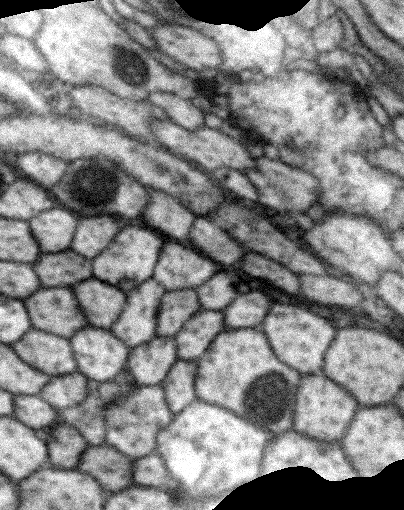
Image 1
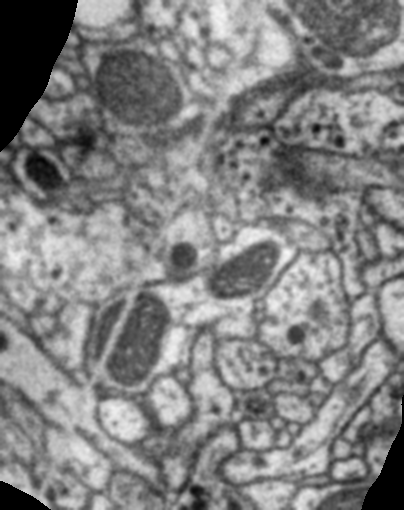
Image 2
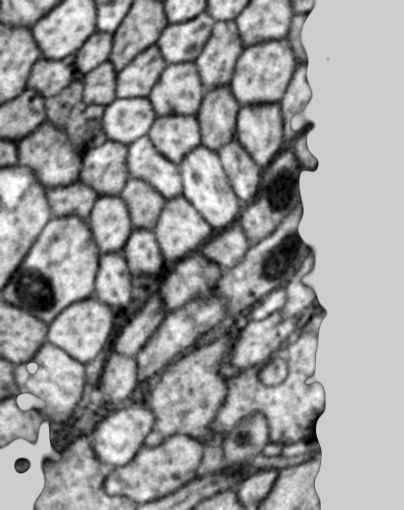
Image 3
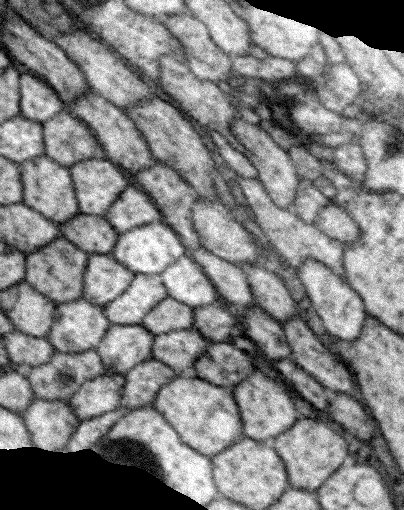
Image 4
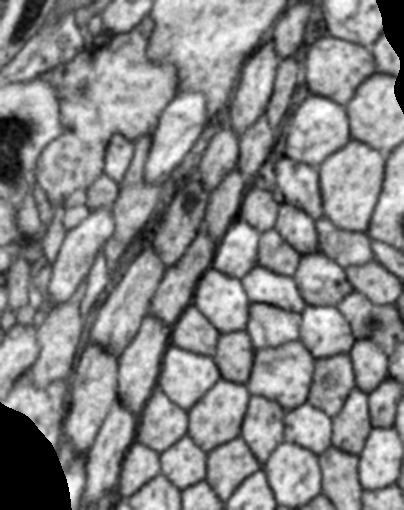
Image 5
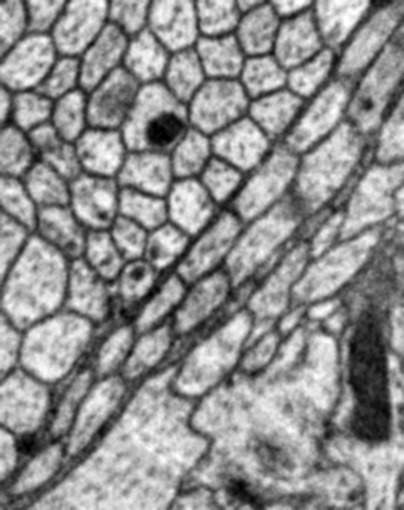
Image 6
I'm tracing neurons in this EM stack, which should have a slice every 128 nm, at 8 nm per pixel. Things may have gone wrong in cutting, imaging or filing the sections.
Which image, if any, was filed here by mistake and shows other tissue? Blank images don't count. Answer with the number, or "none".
2

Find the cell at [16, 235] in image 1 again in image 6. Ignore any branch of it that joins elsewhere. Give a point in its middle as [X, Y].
[220, 102]

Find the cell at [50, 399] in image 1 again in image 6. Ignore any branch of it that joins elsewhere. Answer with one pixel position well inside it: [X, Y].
[69, 111]

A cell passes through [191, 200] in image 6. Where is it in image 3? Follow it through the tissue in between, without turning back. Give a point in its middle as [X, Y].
[208, 190]

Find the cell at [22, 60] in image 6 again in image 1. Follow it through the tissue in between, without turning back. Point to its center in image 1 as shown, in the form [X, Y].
[16, 449]

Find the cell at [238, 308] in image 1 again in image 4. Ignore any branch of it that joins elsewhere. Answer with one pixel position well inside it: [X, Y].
[224, 364]

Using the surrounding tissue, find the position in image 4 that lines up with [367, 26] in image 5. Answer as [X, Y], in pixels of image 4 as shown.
[336, 503]

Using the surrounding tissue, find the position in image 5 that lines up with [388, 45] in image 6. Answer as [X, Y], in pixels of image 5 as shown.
[78, 508]

